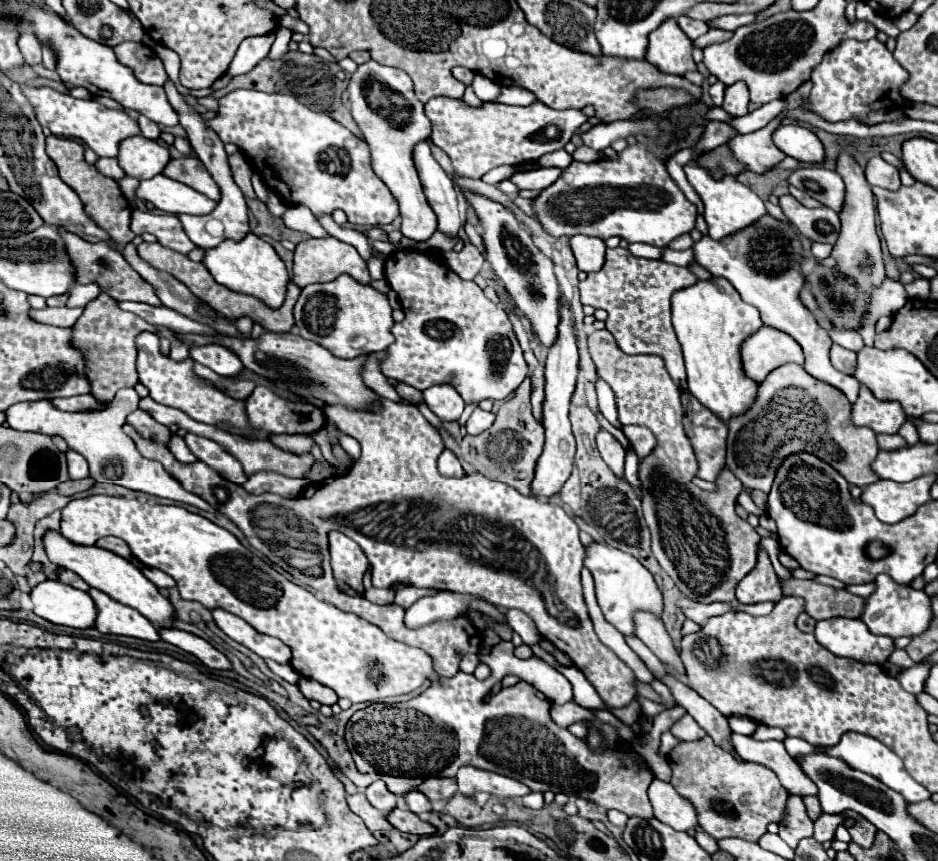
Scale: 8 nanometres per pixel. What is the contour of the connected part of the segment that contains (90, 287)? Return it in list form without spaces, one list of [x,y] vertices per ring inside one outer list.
[[[90,283],[87,285],[75,285],[70,291],[69,299],[66,306],[69,308],[85,306],[99,295],[99,286],[97,283]]]

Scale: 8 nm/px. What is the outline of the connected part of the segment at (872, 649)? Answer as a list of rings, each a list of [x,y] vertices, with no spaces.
[[[825,619],[815,625],[817,641],[837,657],[849,657],[859,663],[877,663],[889,659],[895,645],[891,637],[871,635],[861,619]]]

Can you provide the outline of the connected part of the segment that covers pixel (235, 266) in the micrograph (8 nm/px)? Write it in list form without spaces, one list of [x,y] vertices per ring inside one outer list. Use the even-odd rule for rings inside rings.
[[[249,233],[239,243],[225,241],[215,249],[207,249],[203,265],[209,269],[209,273],[213,275],[213,279],[219,285],[225,285],[227,289],[231,289],[235,293],[245,293],[245,295],[257,297],[271,309],[279,309],[285,301],[287,283],[289,283],[289,273],[285,269],[285,263],[279,259],[275,249],[267,241],[259,239],[253,233]]]

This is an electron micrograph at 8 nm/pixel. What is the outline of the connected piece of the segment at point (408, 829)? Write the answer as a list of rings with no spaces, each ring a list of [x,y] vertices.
[[[391,809],[391,813],[387,813],[387,821],[403,831],[403,833],[413,833],[413,835],[433,835],[435,833],[435,827],[421,821],[415,813],[411,811],[403,811],[403,809]]]

